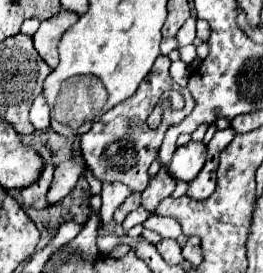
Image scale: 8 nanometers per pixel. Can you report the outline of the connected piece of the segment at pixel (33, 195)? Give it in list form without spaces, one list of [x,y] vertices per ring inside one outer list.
[[[46,163],[40,179],[34,185],[22,189],[22,199],[24,199],[26,205],[30,205],[34,209],[44,209],[46,207],[46,193],[48,193],[50,183],[52,183],[52,173],[54,173],[54,167],[50,163]]]

